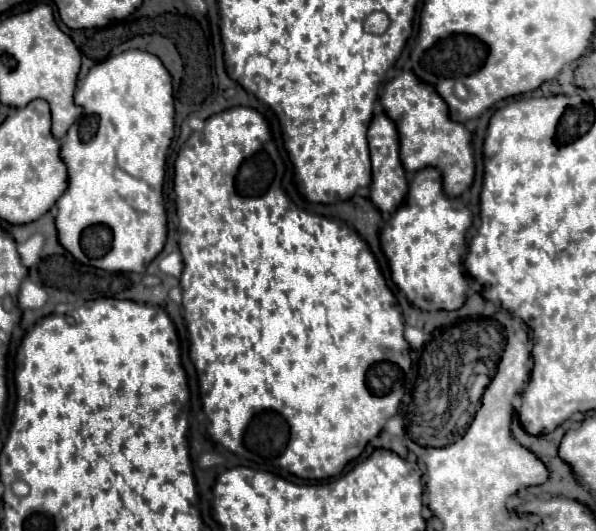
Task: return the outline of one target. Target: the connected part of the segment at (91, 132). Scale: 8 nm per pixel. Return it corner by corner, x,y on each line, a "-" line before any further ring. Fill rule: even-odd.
123,51
119,55
111,56
107,61
97,62
95,67
91,67
91,71
87,73
81,89
75,93
75,105
79,105
83,109
81,119
67,131
65,139
61,141
61,159
67,167
67,189
65,193
57,199
57,217
55,217
55,229
57,229
57,237
63,249
67,249
79,263
83,265
91,265
91,267
99,267
103,271
139,271
143,273
145,267
161,253
165,237
167,237
167,217
165,217
165,207
163,207
163,179
165,179
165,155
173,137
173,119
175,119
175,107
173,107
173,91
171,91
171,75
167,73
167,69
163,67
163,63
145,51
-
91,227
107,227
111,231
111,243
109,249
97,249
97,247
89,247
89,251
83,245
83,237

